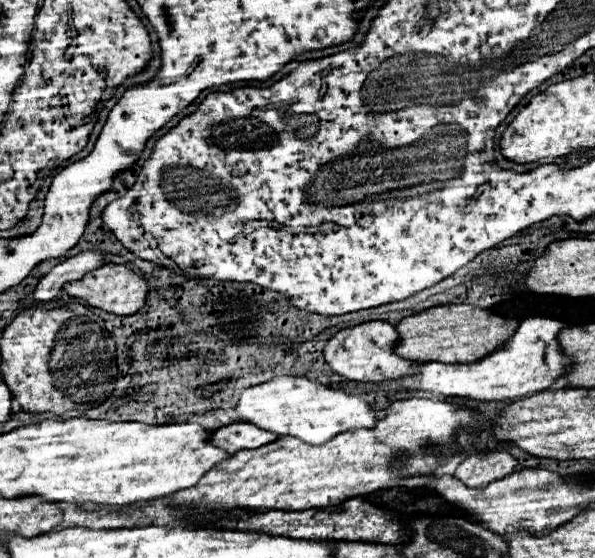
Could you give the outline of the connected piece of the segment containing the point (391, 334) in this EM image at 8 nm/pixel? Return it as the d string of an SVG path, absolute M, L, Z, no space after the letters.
M369 321L357 327L349 327L339 331L325 347L323 355L327 359L327 365L333 373L345 377L347 381L361 381L361 383L383 383L383 381L395 381L403 375L415 375L419 371L417 361L403 359L395 355L395 345L399 341L397 329L387 321Z

